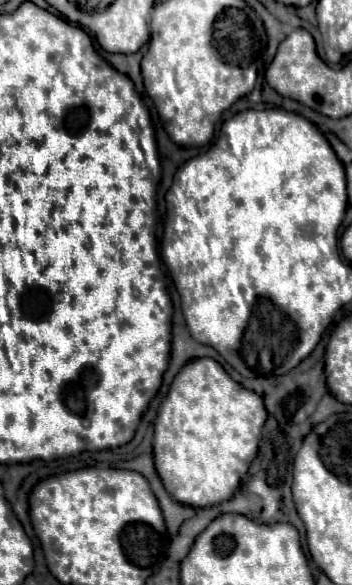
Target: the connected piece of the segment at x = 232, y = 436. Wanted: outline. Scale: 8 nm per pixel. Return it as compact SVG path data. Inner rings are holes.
M217 360L187 362L175 376L155 418L153 458L165 490L187 506L205 508L229 500L257 456L265 420L263 398L237 384Z

